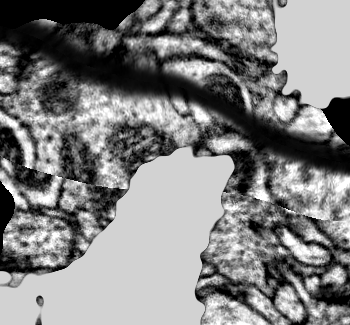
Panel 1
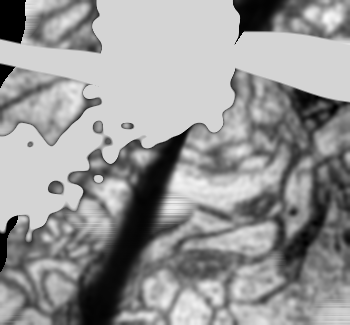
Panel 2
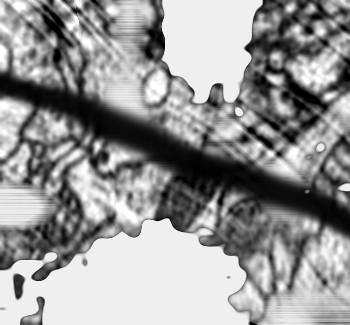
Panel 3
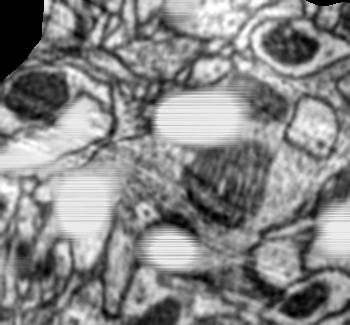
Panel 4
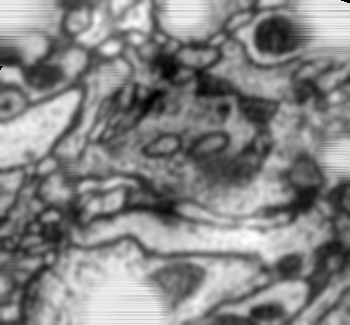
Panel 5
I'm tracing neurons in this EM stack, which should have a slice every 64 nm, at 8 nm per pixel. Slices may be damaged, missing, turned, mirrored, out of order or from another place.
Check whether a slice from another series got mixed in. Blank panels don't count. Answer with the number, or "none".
none

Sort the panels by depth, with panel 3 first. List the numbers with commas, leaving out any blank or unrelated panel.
3, 2, 5, 1, 4

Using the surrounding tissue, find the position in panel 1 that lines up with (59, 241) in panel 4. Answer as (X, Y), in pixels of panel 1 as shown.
(327, 281)

